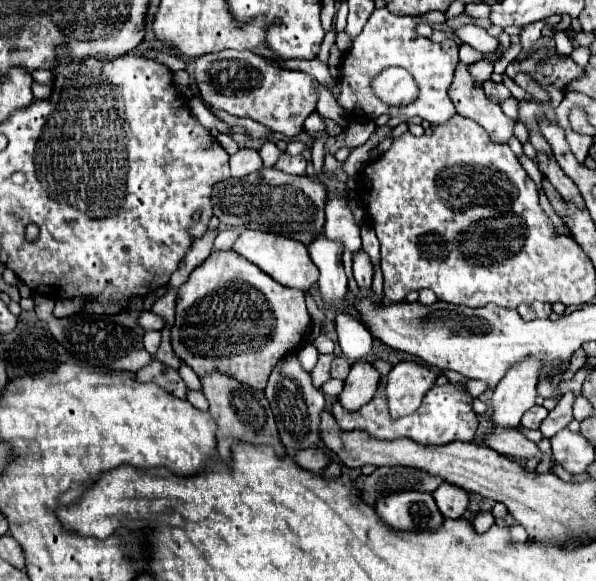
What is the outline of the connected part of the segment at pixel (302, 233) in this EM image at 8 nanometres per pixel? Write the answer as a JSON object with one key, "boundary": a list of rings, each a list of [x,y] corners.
{"boundary":[[[256,170],[246,178],[230,178],[214,186],[212,204],[222,228],[252,228],[282,234],[302,244],[310,244],[324,226],[324,204],[328,200],[326,186],[316,178],[292,176],[278,170]]]}

